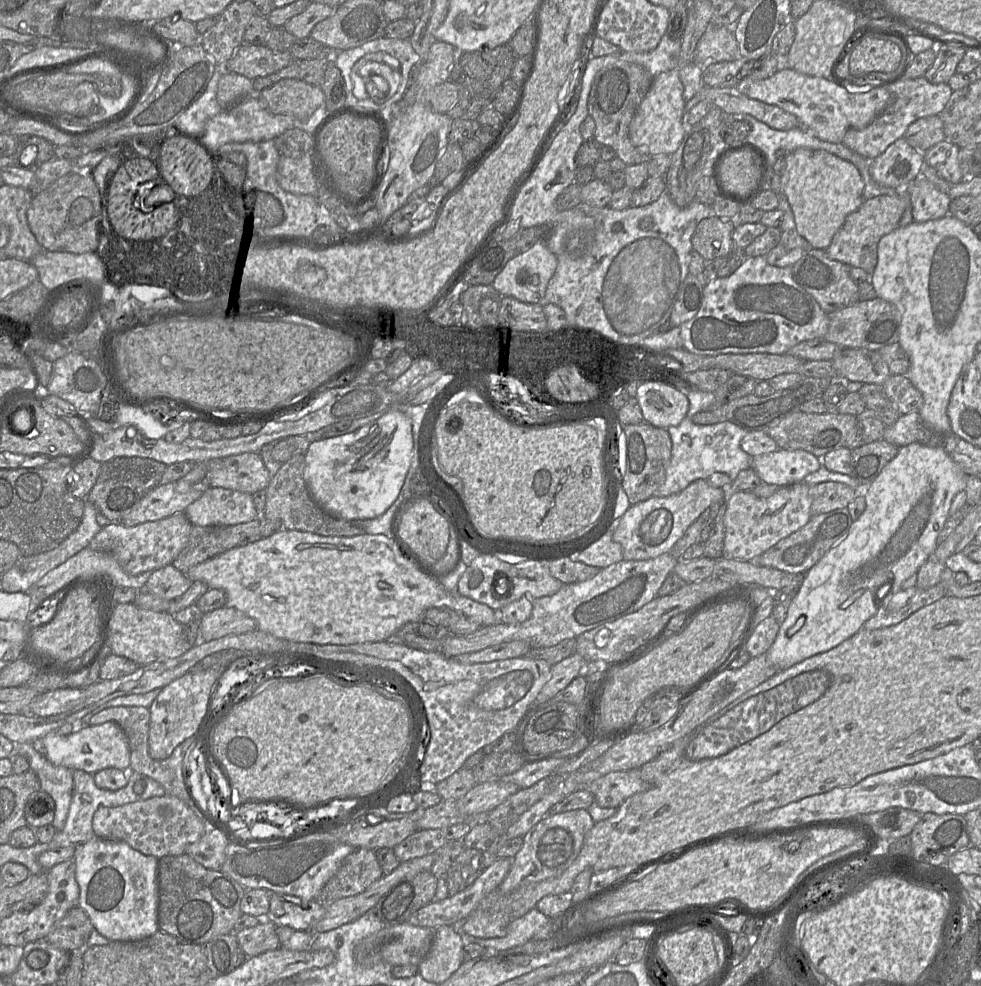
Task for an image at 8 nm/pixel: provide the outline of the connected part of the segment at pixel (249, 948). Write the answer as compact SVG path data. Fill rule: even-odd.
M261 919L256 926L242 929L235 934L239 945L248 957L280 947L276 926L265 919Z

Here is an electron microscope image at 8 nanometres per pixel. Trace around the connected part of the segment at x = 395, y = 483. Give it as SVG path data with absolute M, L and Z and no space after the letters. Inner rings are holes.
M391 410L354 432L312 442L305 453L303 478L313 500L326 513L346 521L374 519L397 499L411 464L413 444L410 418Z

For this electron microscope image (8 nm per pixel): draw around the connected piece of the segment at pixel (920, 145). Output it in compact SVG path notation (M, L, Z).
M939 115L920 118L909 125L904 138L912 147L924 152L945 139L943 122Z

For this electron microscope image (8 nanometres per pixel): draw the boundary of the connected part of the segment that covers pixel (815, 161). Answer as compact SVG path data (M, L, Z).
M798 148L786 154L778 162L778 174L796 228L813 248L826 250L847 216L858 210L864 201L864 181L858 169L824 150Z

